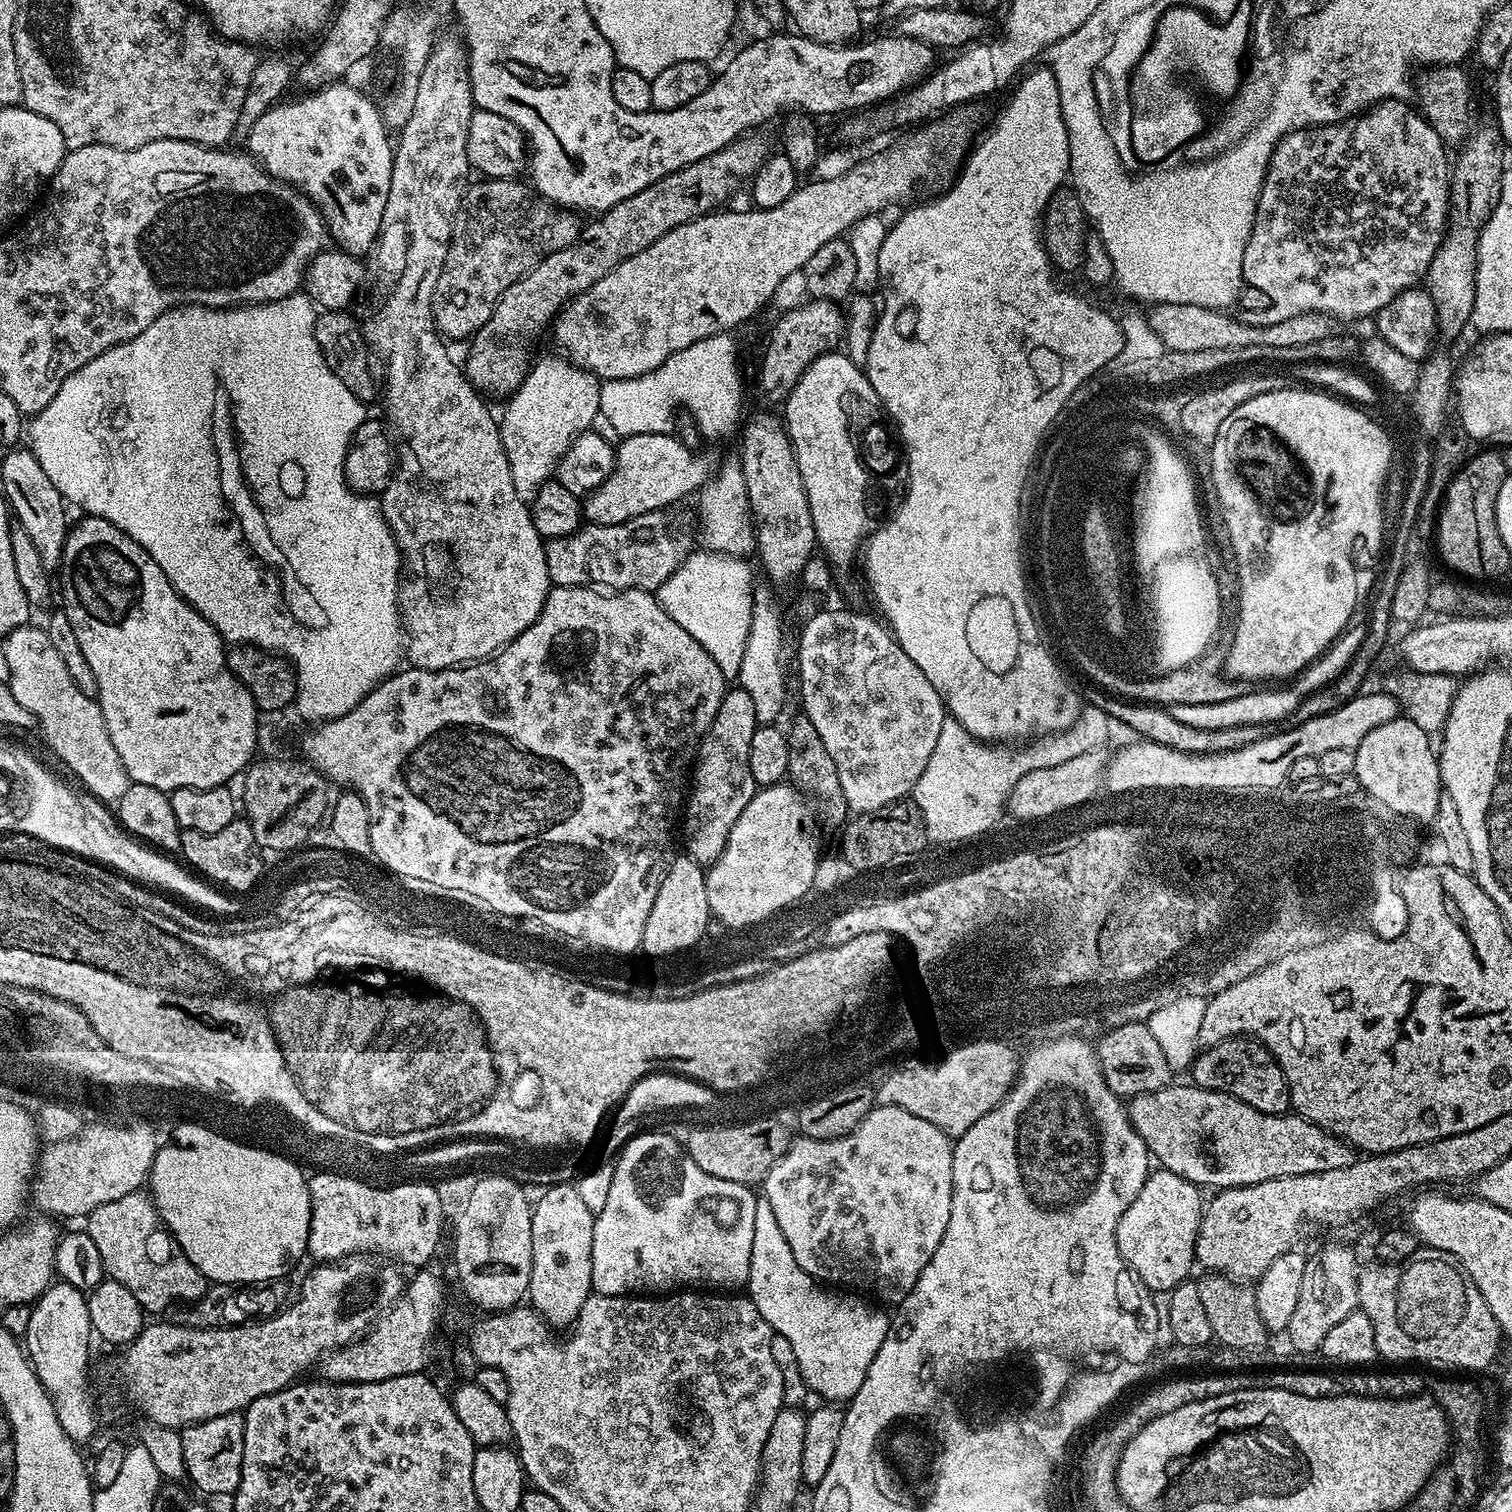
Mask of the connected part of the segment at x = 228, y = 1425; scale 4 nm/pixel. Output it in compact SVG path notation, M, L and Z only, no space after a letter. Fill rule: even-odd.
M240 1412L222 1414L218 1418L190 1424L181 1431L187 1479L192 1479L204 1492L235 1493L242 1478L242 1446L245 1419Z

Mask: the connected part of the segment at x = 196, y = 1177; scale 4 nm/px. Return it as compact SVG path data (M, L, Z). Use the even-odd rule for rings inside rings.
M194 1127L174 1128L171 1135L172 1141L165 1148L164 1145L157 1147L150 1173L150 1195L156 1208L160 1211L160 1219L182 1246L186 1258L190 1258L190 1262L194 1262L194 1266L198 1266L198 1270L210 1282L241 1286L264 1286L269 1282L280 1282L276 1280L282 1279L300 1259L305 1259L308 1250L308 1235L310 1234L310 1218L312 1216L307 1212L308 1203L299 1172L291 1169L289 1164L274 1162L273 1156L247 1154L247 1148L226 1146L219 1138L210 1138L210 1134L201 1129Z

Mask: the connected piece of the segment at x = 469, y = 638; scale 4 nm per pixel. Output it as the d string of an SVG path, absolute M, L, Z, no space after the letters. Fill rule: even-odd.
M437 35L435 42L433 42L433 49L430 50L429 61L426 62L426 68L423 70L422 78L420 78L418 83L418 96L414 101L414 110L411 111L409 121L406 122L404 128L399 129L398 136L400 136L400 141L397 139L394 144L394 151L392 153L392 173L390 174L390 198L386 198L386 210L382 210L382 226L380 227L380 233L376 235L375 245L370 253L370 259L372 259L372 264L370 260L370 288L372 284L372 297L368 300L368 317L366 317L365 320L362 320L364 339L367 340L369 345L374 349L375 355L377 352L377 354L384 359L384 376L382 372L382 400L384 396L384 408L388 411L389 418L392 419L393 425L391 424L391 427L393 429L396 427L397 430L400 431L400 440L404 443L401 448L399 445L398 459L392 474L392 480L387 486L385 486L382 495L379 497L379 502L380 509L384 511L386 522L394 534L396 544L400 548L400 559L402 561L402 579L400 582L400 621L403 622L404 631L406 633L406 660L411 667L425 668L426 670L458 668L466 664L474 664L478 660L487 660L495 656L501 648L505 648L507 644L514 642L514 638L518 638L518 634L522 634L527 628L529 628L529 626L531 626L538 618L538 614L542 614L542 606L546 602L550 589L553 587L552 579L550 578L548 567L546 566L546 554L544 553L546 540L545 537L541 536L540 531L538 531L534 526L529 505L522 498L518 498L518 494L514 490L514 478L510 478L510 462L506 458L506 450L502 446L500 425L497 417L495 415L492 417L491 410L484 405L485 397L481 395L477 389L472 387L472 383L470 383L467 376L464 375L463 367L458 363L458 360L456 364L455 358L448 353L447 346L449 347L449 345L446 343L445 337L438 331L436 321L432 318L432 295L434 294L434 286L438 286L438 278L442 274L442 266L446 262L448 248L452 245L452 227L454 226L456 215L460 209L460 204L464 201L464 195L466 194L466 190L470 183L470 177L468 177L468 172L470 173L470 165L468 162L468 155L466 154L466 138L468 137L468 131L470 130L470 118L472 117L473 111L474 105L472 102L472 87L470 86L470 70L468 69L468 46L459 35Z

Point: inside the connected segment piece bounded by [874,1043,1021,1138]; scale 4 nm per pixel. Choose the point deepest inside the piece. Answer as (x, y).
(952, 1093)

